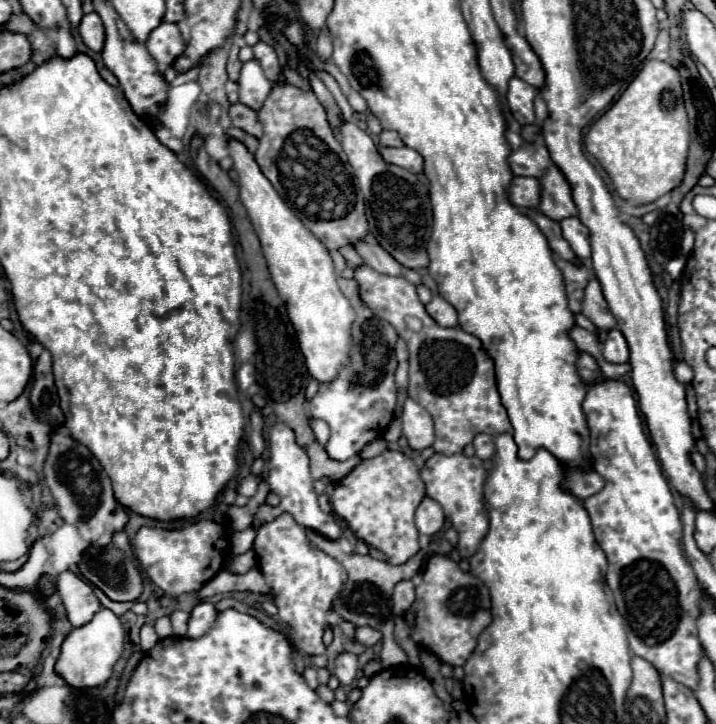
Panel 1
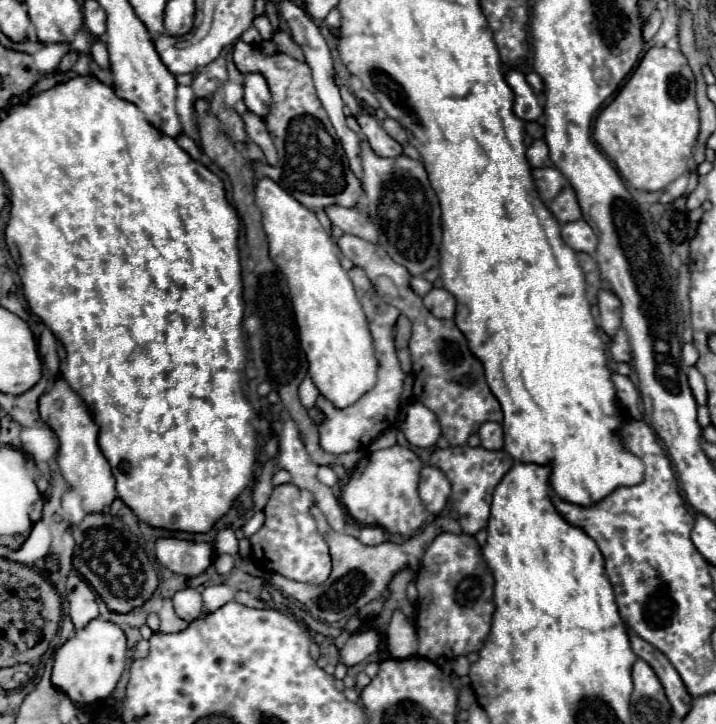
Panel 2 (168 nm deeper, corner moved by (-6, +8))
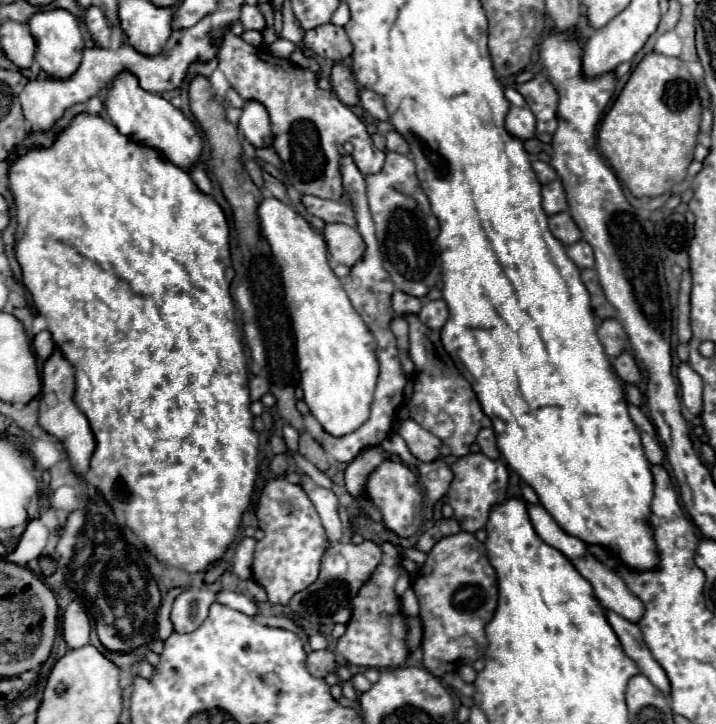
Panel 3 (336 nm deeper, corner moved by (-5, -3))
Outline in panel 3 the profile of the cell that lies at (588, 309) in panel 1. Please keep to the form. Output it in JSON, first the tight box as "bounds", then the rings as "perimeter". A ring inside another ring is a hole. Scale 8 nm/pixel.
{"bounds":[597,319,625,357],"perimeter":[[[605,319],[597,329],[597,337],[609,357],[619,355],[625,347],[625,333],[623,333],[623,327],[617,319]]]}

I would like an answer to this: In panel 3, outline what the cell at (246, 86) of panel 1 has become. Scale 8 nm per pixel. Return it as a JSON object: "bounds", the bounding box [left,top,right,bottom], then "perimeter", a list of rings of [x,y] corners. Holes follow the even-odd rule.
{"bounds":[239,101,271,147],"perimeter":[[[247,101],[243,107],[243,115],[239,119],[239,129],[243,131],[245,139],[255,147],[269,147],[271,145],[271,123],[269,113],[259,101]]]}

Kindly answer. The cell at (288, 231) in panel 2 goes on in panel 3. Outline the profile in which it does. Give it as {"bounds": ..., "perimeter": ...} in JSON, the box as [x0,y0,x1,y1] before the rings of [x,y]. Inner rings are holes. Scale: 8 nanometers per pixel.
{"bounds":[259,197,379,437],"perimeter":[[[269,197],[259,205],[259,221],[263,237],[271,245],[271,253],[281,267],[285,301],[289,305],[289,313],[293,319],[295,350],[299,371],[301,371],[301,387],[303,399],[309,405],[313,417],[323,425],[323,429],[335,437],[347,435],[359,429],[369,415],[369,405],[373,401],[373,391],[379,377],[379,363],[375,357],[375,339],[371,331],[367,331],[365,323],[353,309],[341,279],[333,273],[327,261],[327,245],[325,239],[313,231],[313,227],[297,213],[291,205]]]}

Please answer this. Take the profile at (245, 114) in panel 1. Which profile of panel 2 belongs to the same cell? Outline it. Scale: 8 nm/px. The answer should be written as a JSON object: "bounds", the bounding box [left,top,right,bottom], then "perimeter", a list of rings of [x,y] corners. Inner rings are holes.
{"bounds":[244,112,278,166],"perimeter":[[[246,112],[244,116],[244,122],[246,122],[246,132],[248,132],[248,140],[258,144],[266,156],[266,162],[270,166],[274,166],[278,162],[278,156],[276,156],[276,148],[272,144],[272,138],[268,134],[268,128],[264,124],[264,120],[252,112]]]}

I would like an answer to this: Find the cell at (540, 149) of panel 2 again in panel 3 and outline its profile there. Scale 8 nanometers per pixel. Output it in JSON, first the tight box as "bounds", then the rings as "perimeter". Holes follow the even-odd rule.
{"bounds":[533,161,557,185],"perimeter":[[[533,161],[533,171],[537,173],[537,179],[539,179],[543,185],[545,185],[545,183],[551,183],[551,181],[557,179],[553,167],[547,165],[547,163],[543,163],[543,161]]]}

